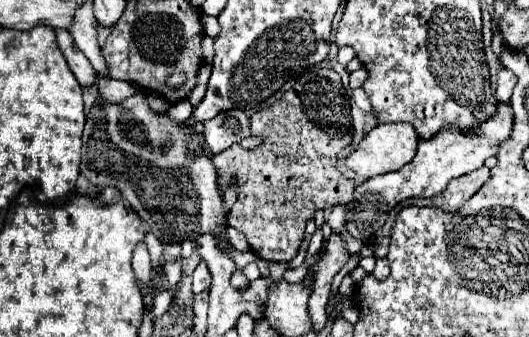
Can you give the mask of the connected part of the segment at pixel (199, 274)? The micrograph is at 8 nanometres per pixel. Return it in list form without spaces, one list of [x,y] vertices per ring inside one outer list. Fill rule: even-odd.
[[[198,265],[192,273],[192,291],[198,295],[210,287],[210,271],[206,265]]]

